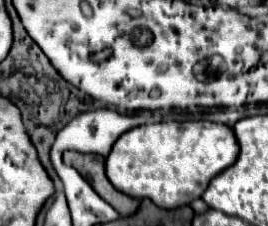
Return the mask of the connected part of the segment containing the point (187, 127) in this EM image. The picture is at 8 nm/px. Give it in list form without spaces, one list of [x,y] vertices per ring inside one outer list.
[[[155,122],[127,130],[111,148],[105,170],[119,192],[149,198],[161,208],[179,208],[199,198],[209,180],[229,168],[239,154],[233,130],[219,122]]]

